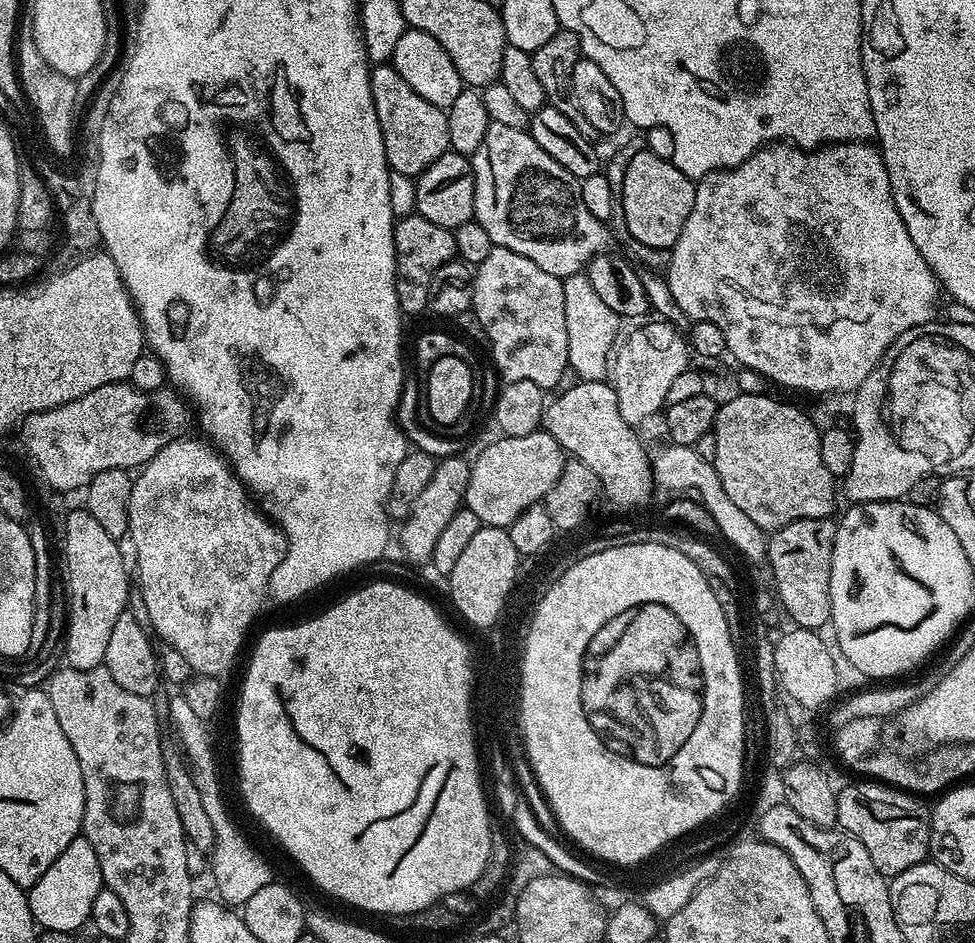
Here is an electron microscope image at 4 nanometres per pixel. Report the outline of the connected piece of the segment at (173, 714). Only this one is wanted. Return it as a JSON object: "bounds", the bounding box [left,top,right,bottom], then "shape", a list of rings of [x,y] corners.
{"bounds":[168,694,272,906],"shape":[[[183,694],[173,695],[168,701],[168,716],[176,722],[176,730],[179,741],[182,743],[183,751],[186,753],[186,763],[194,778],[194,786],[198,786],[198,794],[202,794],[202,806],[206,806],[206,814],[210,814],[210,822],[214,826],[216,841],[210,853],[212,859],[212,880],[216,883],[216,888],[220,891],[219,899],[228,906],[242,906],[250,898],[254,898],[257,888],[262,883],[262,878],[268,878],[272,868],[252,849],[252,844],[232,825],[232,820],[228,817],[228,812],[224,809],[224,800],[220,797],[220,780],[216,777],[216,756],[212,753],[212,740],[208,737],[208,732],[204,729],[205,721],[190,707],[190,702],[186,702]]]}

